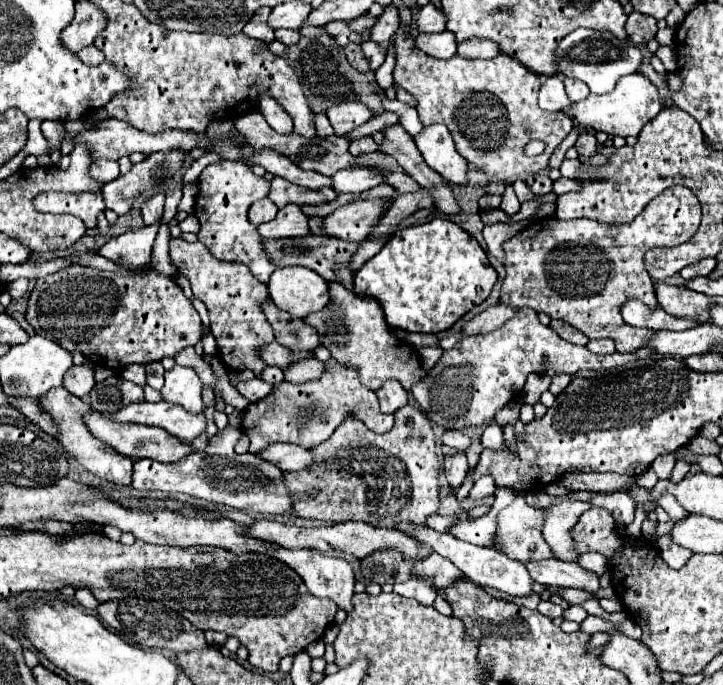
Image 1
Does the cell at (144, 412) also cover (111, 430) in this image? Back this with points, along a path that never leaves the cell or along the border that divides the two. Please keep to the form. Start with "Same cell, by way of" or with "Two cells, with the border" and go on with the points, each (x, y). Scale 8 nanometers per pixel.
Two cells, with the border (111, 415), (118, 422), (145, 424), (146, 426), (163, 428), (168, 434), (171, 434), (171, 437), (176, 437), (180, 442), (192, 445)

